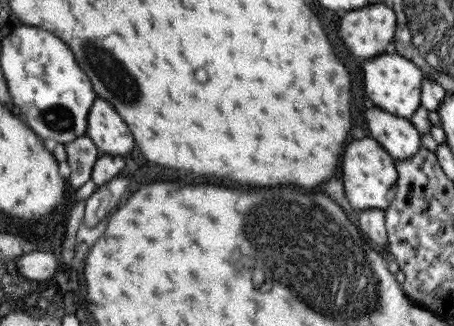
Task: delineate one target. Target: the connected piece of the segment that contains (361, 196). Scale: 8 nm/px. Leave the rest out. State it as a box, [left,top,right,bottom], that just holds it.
[342,138,397,210]

